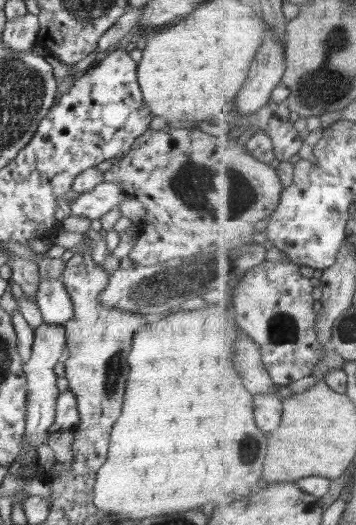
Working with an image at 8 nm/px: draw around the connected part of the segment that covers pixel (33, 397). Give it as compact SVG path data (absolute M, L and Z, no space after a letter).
M43 323L34 330L34 339L31 347L31 357L23 365L26 376L26 425L24 437L32 448L39 448L48 439L49 426L54 423L56 415L55 405L58 399L57 374L55 364L66 348L66 330L62 324Z

